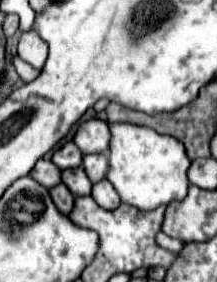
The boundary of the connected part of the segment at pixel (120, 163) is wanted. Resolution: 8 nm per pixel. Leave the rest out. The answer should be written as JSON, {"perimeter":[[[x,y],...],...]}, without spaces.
{"perimeter":[[[110,123],[108,127],[112,137],[106,179],[114,185],[122,203],[138,207],[140,211],[148,211],[186,197],[190,185],[186,177],[190,159],[186,157],[184,145],[180,145],[180,141],[170,135],[160,135],[154,129],[130,123]]]}

